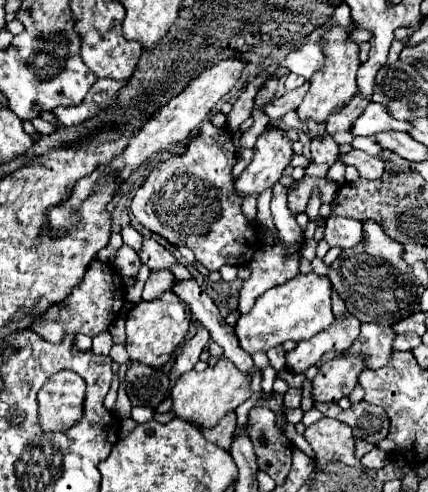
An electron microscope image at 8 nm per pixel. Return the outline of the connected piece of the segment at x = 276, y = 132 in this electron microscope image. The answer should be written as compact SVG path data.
M270 123L268 127L270 129L264 129L258 135L254 157L234 183L236 191L240 191L244 197L248 193L262 193L264 189L272 187L282 177L294 155L292 139L288 139L284 127L278 123Z

